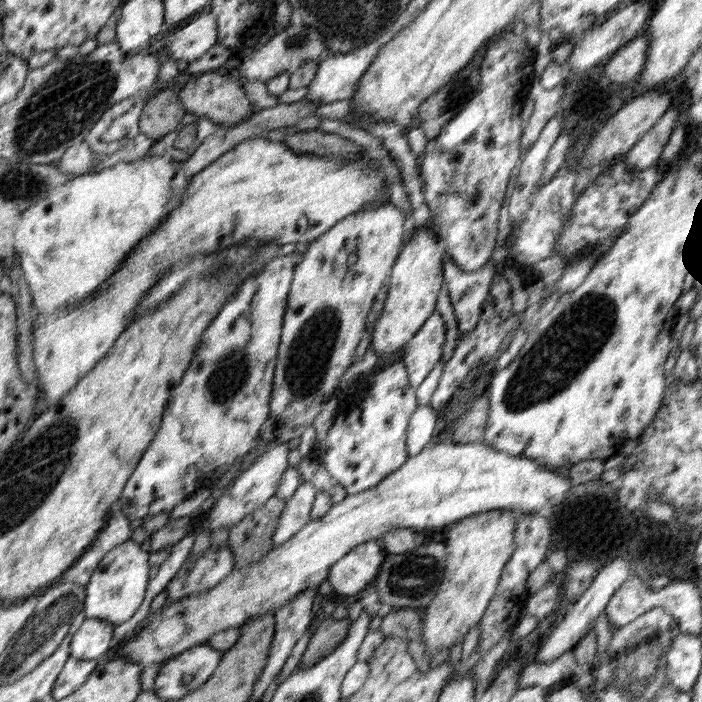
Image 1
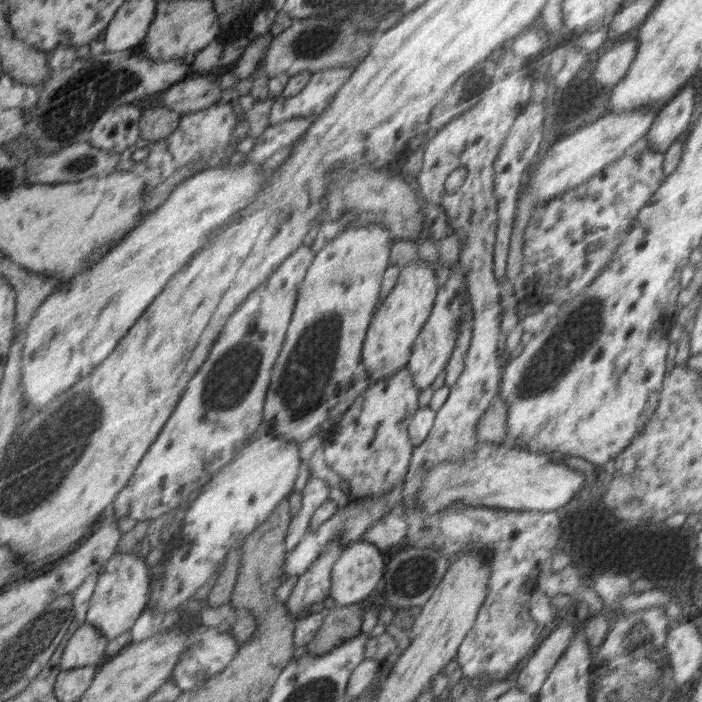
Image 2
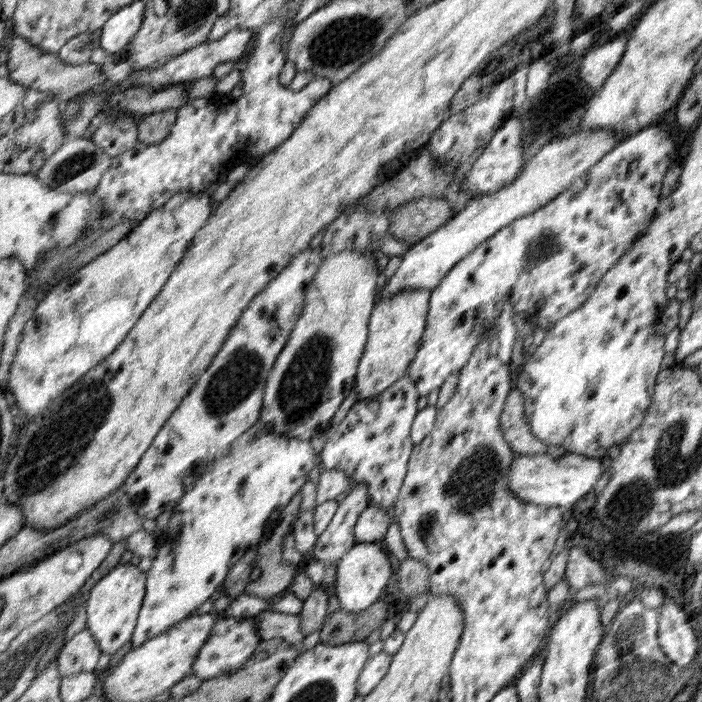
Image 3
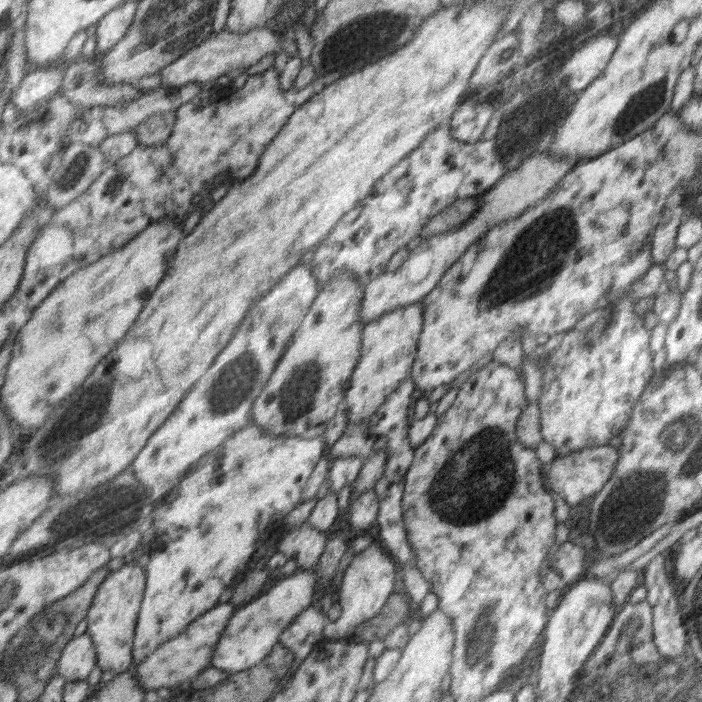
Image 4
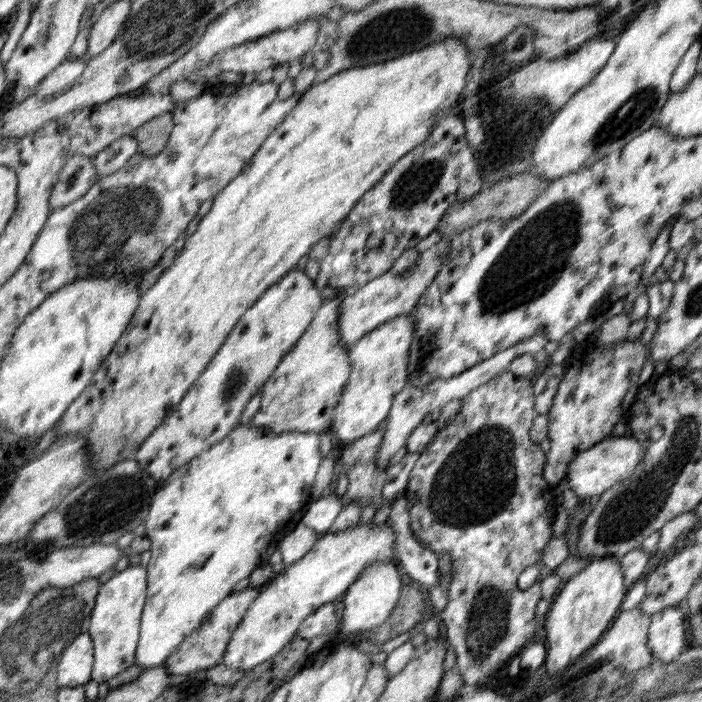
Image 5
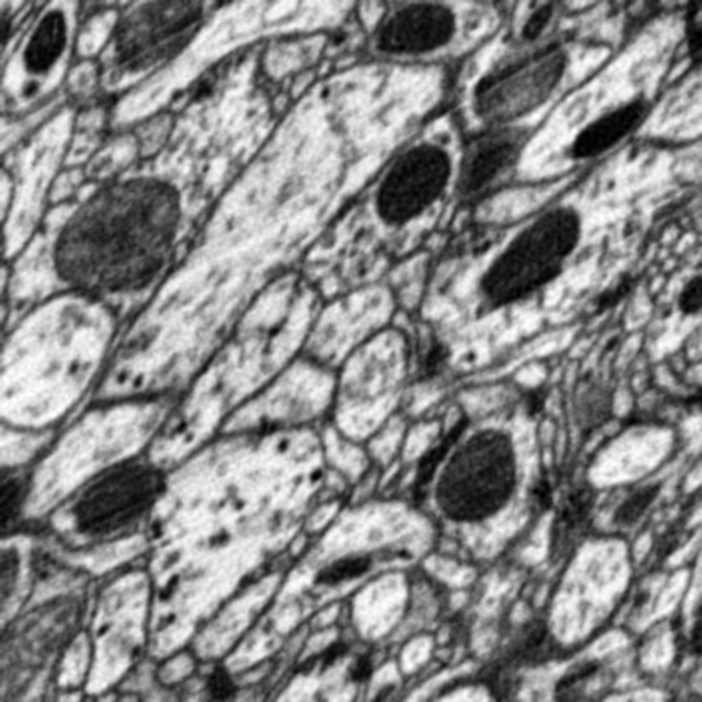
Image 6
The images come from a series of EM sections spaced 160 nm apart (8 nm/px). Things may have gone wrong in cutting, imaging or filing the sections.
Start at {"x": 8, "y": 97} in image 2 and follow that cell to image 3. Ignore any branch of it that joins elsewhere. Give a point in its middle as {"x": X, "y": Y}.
{"x": 38, "y": 132}

